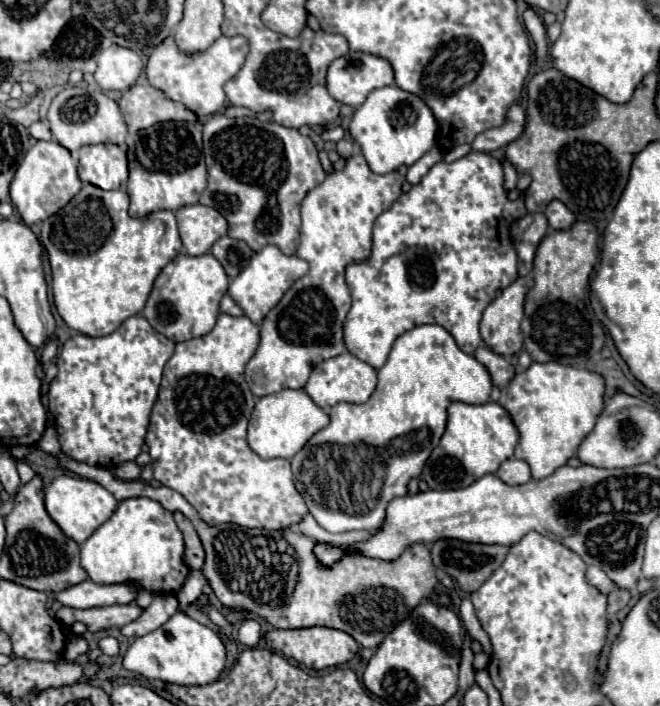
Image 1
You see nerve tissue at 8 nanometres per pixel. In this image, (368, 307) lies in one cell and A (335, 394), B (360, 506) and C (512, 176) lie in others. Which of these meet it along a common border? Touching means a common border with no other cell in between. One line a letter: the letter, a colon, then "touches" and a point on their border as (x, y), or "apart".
A: touches (361, 360)
B: touches (425, 324)
C: touches (503, 176)

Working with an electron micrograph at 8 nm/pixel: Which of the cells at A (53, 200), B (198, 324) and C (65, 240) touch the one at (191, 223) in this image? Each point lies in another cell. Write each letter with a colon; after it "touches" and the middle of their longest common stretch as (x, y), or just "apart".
A: apart
B: touches (196, 255)
C: touches (178, 232)

